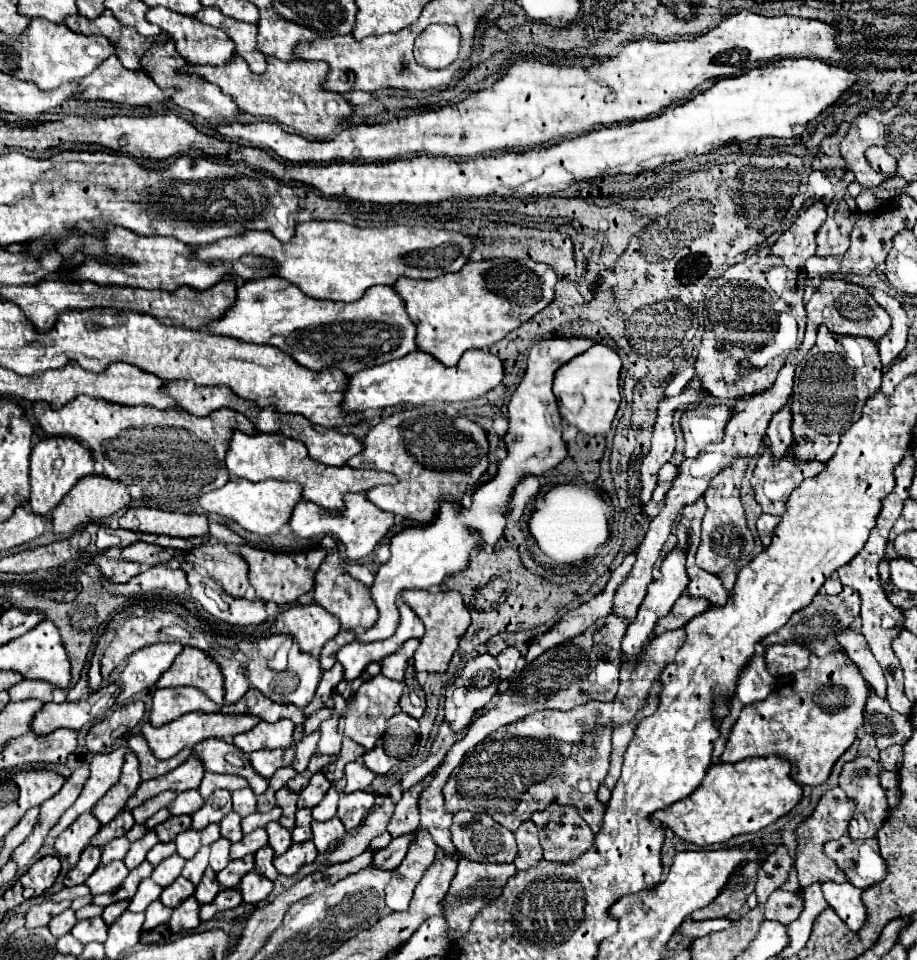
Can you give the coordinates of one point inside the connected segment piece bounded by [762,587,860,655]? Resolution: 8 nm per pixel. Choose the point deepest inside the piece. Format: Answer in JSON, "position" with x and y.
{"position":[816,627]}

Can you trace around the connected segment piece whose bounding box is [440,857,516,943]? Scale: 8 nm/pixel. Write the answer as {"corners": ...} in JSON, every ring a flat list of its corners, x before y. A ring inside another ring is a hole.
{"corners":[[458,857,458,869,452,879,452,885,446,893,446,897,440,901,442,915,448,923,446,937,450,943,456,943,470,931,474,917,484,909,484,905,490,905,494,899,498,899,502,895,506,881,514,875,516,875,516,867,512,863,510,865,492,865,492,863,486,865,486,863,474,863,464,857]]}

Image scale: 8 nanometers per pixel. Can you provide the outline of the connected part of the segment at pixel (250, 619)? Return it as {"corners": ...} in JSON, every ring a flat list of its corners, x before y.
{"corners":[[226,595,226,611,220,611,218,605,214,601,208,599,208,603,212,603,208,607,208,611,230,625,260,625,266,621,266,609,262,601,246,601,246,599,232,599]]}

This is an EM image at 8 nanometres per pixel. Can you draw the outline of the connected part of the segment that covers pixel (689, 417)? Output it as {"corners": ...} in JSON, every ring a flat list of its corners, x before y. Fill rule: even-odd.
{"corners":[[696,405,692,409,684,409,680,417,684,435,684,457,698,457,702,447,706,447,708,443,718,443,732,415,732,407,728,405]]}

